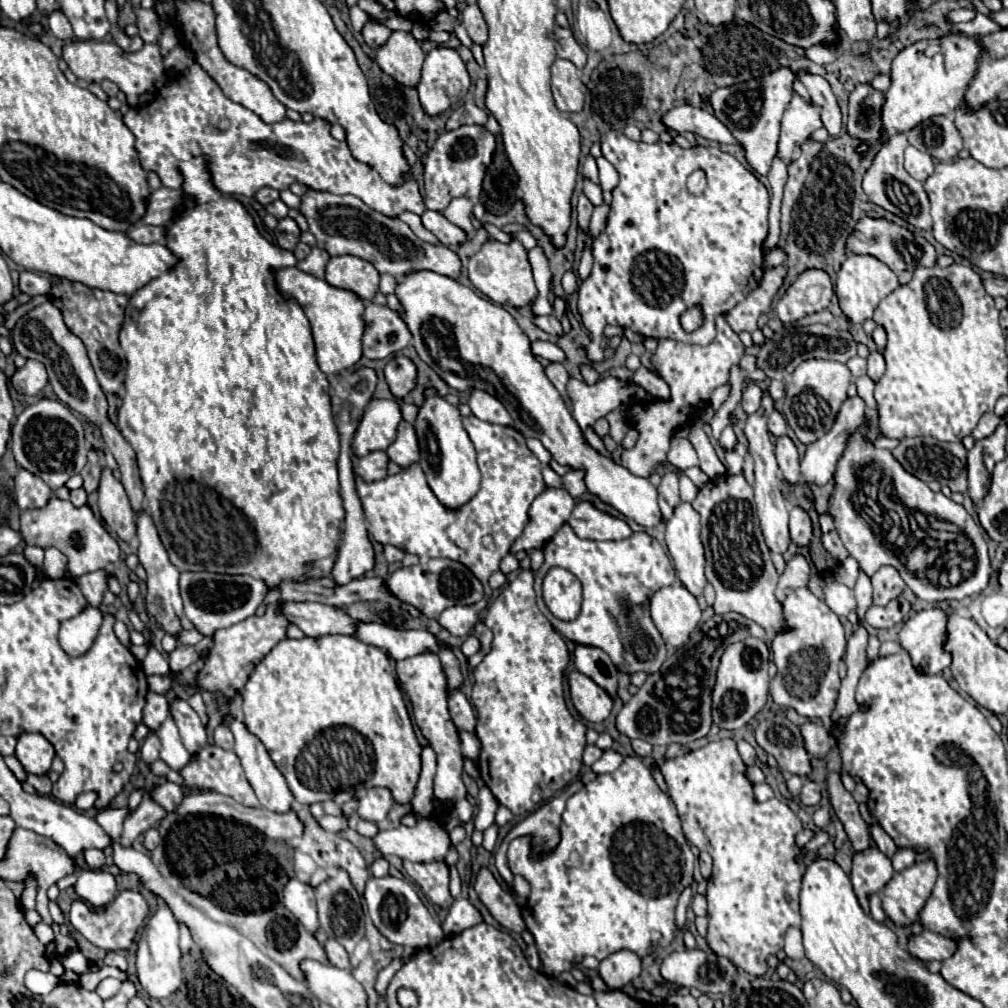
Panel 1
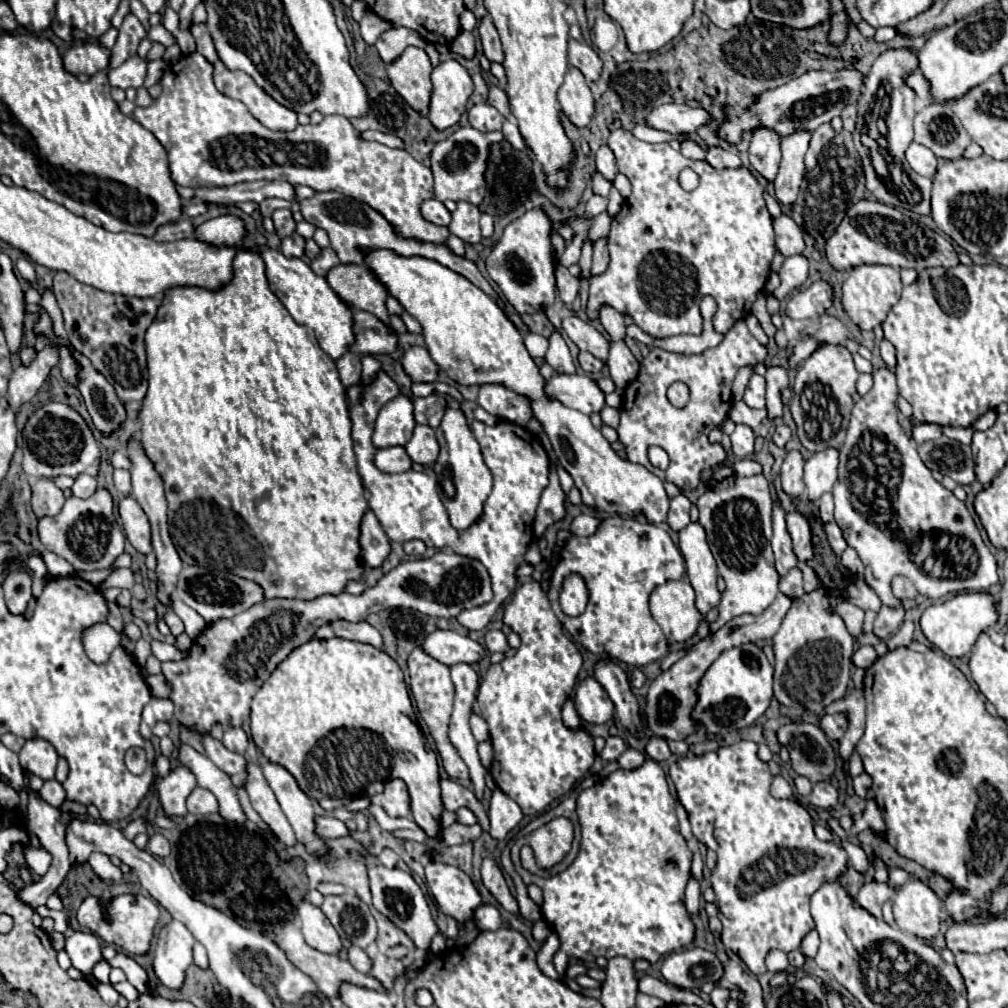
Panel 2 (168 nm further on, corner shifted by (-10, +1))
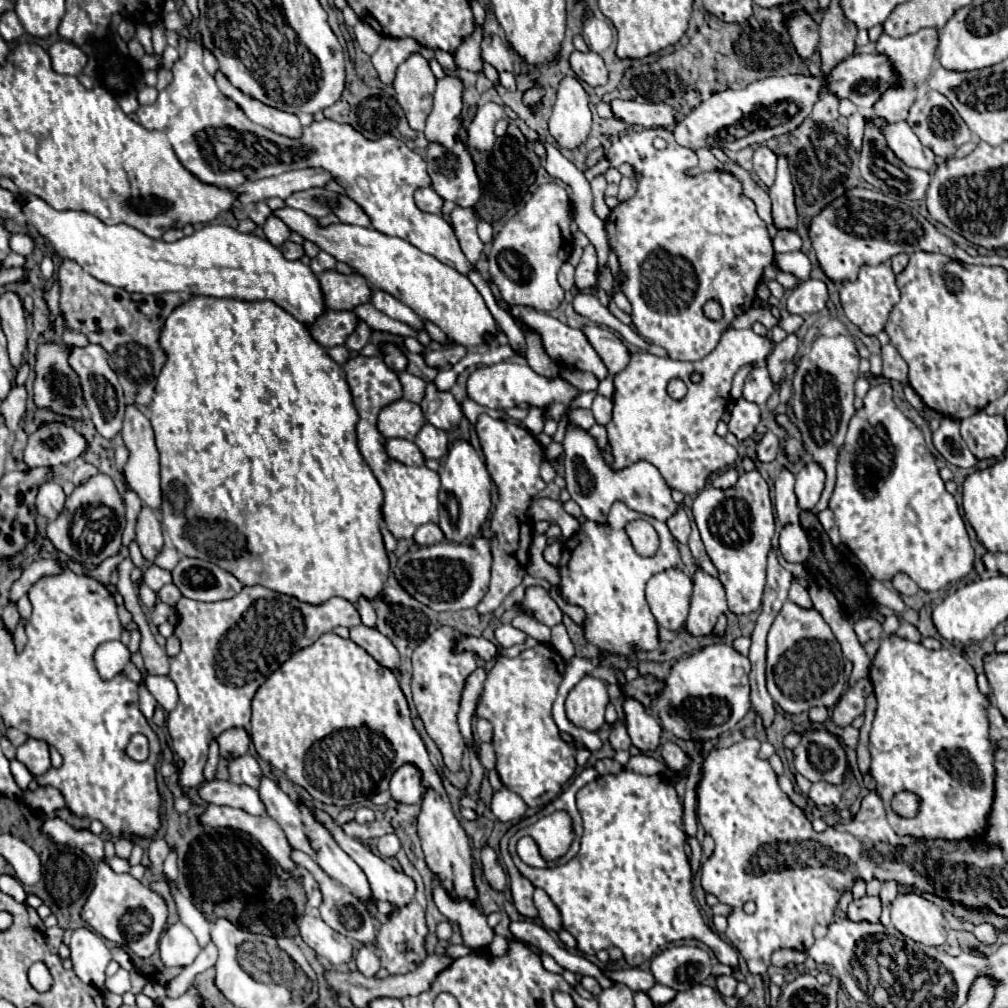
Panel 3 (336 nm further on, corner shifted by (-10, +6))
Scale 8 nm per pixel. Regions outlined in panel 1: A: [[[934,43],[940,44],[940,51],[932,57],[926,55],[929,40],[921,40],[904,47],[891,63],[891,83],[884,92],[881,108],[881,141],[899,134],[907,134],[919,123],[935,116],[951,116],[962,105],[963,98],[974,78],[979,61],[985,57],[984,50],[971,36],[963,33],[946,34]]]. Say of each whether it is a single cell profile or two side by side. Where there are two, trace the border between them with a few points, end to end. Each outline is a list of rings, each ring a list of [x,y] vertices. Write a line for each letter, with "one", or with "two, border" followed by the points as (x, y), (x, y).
A: one

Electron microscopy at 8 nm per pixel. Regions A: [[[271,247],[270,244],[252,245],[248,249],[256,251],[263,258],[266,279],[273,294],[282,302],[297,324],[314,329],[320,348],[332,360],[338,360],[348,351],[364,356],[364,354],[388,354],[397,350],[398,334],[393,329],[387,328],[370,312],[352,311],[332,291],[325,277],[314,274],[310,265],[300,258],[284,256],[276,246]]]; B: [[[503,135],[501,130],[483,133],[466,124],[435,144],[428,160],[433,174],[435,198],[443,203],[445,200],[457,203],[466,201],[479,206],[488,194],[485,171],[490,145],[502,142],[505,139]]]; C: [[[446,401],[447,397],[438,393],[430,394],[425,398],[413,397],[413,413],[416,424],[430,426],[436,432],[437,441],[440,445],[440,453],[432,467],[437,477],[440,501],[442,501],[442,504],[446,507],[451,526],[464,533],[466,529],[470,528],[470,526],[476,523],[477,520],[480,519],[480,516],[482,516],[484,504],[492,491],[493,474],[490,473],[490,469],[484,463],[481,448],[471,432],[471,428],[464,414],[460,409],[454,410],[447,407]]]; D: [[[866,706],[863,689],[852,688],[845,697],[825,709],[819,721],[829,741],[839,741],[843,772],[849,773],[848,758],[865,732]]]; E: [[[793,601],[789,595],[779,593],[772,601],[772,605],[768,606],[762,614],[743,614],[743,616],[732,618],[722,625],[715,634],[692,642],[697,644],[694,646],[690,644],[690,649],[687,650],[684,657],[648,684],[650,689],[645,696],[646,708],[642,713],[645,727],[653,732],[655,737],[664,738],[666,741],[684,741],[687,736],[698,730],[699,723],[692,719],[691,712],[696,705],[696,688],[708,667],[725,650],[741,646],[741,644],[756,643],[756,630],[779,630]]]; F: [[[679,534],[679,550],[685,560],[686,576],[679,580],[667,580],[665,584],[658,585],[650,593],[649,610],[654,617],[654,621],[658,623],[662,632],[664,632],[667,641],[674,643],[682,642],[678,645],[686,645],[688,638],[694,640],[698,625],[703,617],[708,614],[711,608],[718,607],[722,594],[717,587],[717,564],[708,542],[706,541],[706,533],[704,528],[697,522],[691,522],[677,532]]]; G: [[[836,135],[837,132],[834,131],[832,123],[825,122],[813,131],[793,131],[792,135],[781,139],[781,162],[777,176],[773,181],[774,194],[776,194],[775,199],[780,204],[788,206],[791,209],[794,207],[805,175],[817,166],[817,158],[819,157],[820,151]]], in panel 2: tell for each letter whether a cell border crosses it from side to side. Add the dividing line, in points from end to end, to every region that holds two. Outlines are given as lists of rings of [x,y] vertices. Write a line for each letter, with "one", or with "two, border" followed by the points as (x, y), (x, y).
A: two, border (353, 311), (351, 314), (353, 340), (348, 347), (349, 350)
B: one
C: two, border (447, 407), (441, 419), (435, 430)
D: two, border (825, 714), (842, 712), (847, 718), (848, 725), (839, 741)
E: one
F: two, border (684, 577), (689, 581), (694, 592), (695, 608), (703, 616)
G: two, border (811, 131), (804, 155), (804, 167), (807, 172)

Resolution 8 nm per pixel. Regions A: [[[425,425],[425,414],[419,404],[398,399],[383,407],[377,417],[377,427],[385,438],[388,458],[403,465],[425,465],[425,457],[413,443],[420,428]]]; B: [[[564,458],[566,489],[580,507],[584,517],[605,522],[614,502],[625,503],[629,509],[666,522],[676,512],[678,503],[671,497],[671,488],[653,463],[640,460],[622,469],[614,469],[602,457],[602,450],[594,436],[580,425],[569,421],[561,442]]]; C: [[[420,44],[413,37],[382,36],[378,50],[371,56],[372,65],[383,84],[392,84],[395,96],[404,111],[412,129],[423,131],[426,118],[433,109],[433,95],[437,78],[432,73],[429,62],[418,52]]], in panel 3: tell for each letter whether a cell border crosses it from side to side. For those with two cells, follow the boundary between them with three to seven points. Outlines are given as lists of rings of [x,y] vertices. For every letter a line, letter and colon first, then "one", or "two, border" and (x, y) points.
A: two, border (385, 440), (391, 437), (400, 437), (408, 438), (412, 441)
B: one
C: two, border (417, 52), (412, 52), (395, 69), (392, 84)

